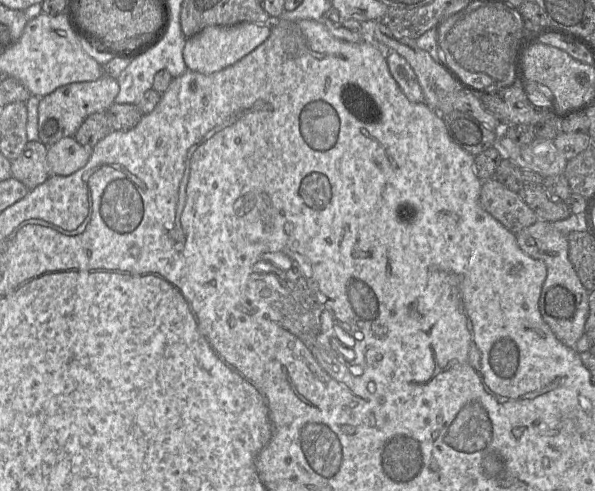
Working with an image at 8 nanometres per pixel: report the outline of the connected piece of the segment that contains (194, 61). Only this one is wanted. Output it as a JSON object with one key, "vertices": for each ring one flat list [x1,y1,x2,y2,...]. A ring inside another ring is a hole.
{"vertices":[[242,22,235,25,207,26,187,38,183,58,189,70,211,74,235,64,263,44,271,34,271,24]]}

